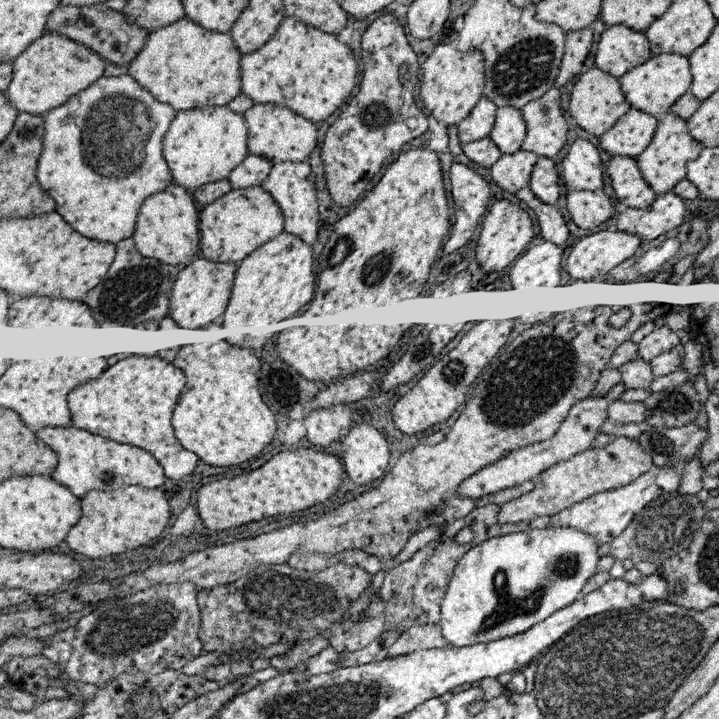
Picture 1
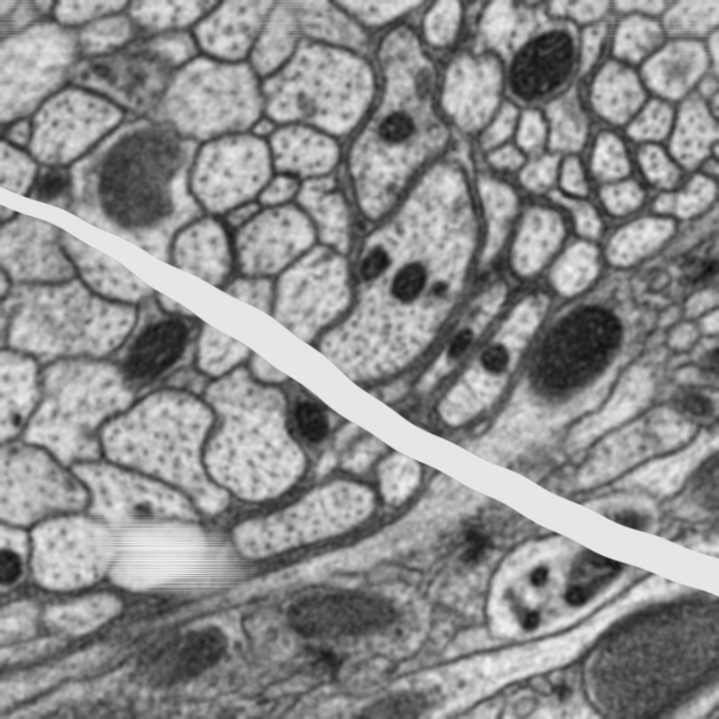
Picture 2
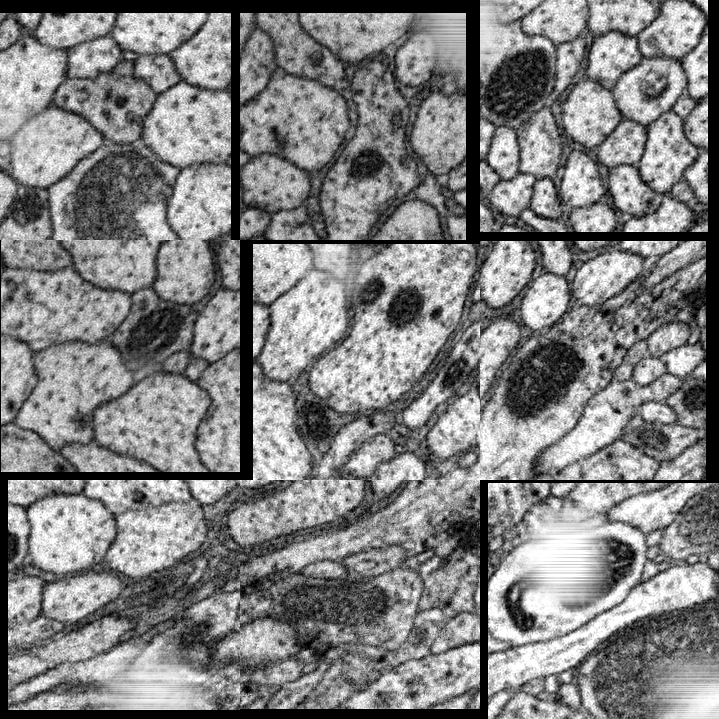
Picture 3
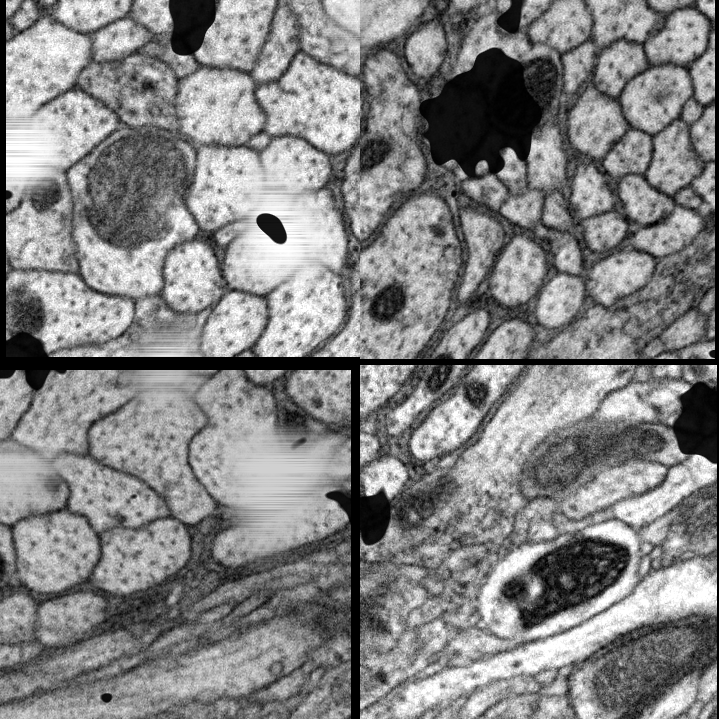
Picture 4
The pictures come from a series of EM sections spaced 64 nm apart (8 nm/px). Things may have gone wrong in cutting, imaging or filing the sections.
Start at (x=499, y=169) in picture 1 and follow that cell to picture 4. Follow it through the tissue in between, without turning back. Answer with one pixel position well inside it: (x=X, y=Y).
(x=527, y=211)

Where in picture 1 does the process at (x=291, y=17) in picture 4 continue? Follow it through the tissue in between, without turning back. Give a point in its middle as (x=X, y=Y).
(x=266, y=12)

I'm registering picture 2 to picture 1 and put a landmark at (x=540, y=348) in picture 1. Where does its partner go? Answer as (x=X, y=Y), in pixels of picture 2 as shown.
(x=580, y=321)

